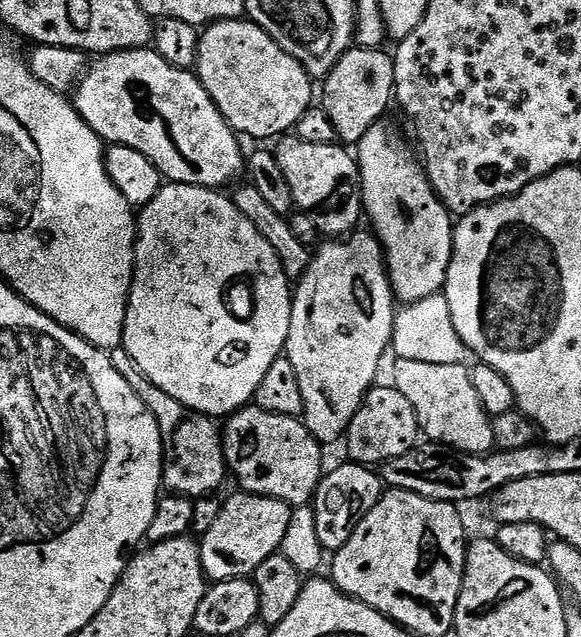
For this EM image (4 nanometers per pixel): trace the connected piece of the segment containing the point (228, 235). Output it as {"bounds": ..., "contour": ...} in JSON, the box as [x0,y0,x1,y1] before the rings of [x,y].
{"bounds":[122,182,293,416],"contour":[[[168,182],[146,204],[138,214],[136,227],[136,271],[132,273],[132,291],[128,297],[128,311],[124,325],[122,349],[130,352],[138,363],[138,368],[166,392],[166,396],[174,396],[186,408],[196,410],[200,414],[231,416],[244,409],[256,397],[258,384],[262,384],[262,376],[270,372],[270,364],[285,353],[290,332],[290,316],[292,315],[293,287],[290,285],[288,273],[282,268],[272,245],[264,239],[262,232],[254,228],[254,224],[241,212],[231,197],[228,198],[219,189],[210,186],[191,186],[185,182]]]}

